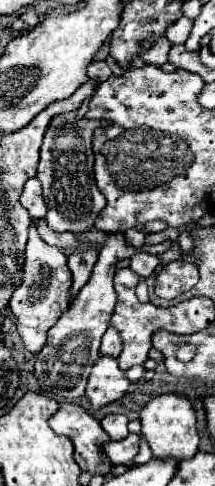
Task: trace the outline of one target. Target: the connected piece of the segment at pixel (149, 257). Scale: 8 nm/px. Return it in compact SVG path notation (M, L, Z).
M141 252L141 254L135 254L135 256L131 258L131 270L137 272L139 276L143 276L143 278L151 276L153 270L157 268L157 264L159 264L159 258L157 258L155 254L145 254L145 252Z

